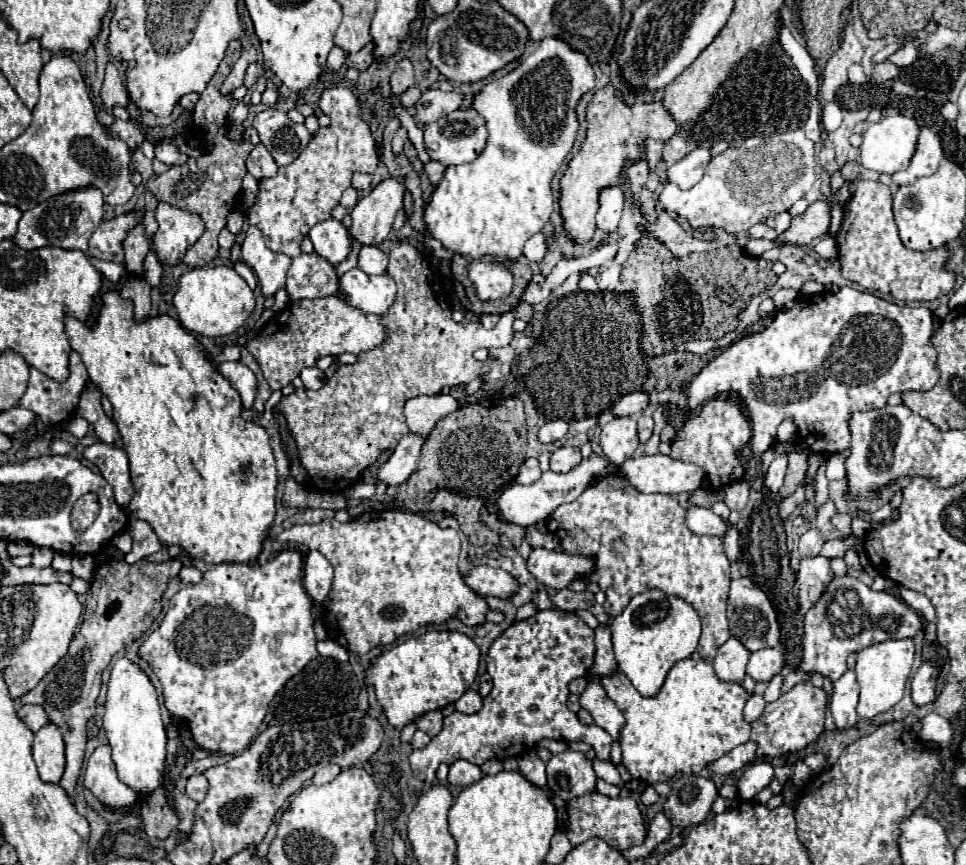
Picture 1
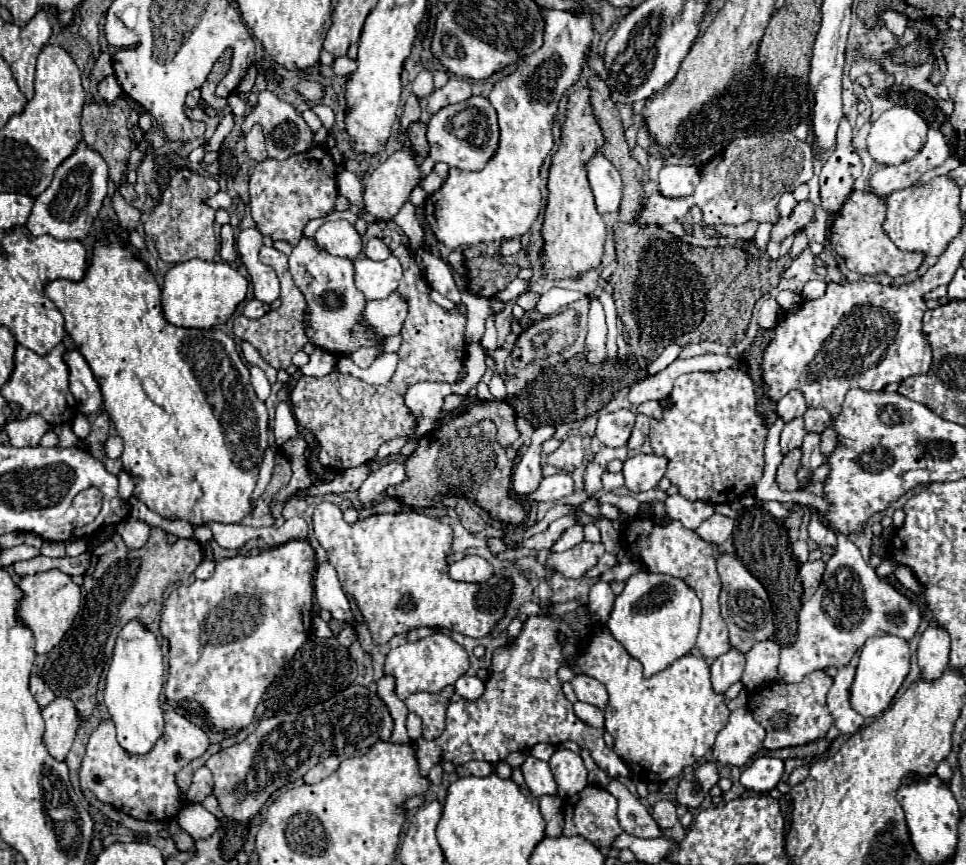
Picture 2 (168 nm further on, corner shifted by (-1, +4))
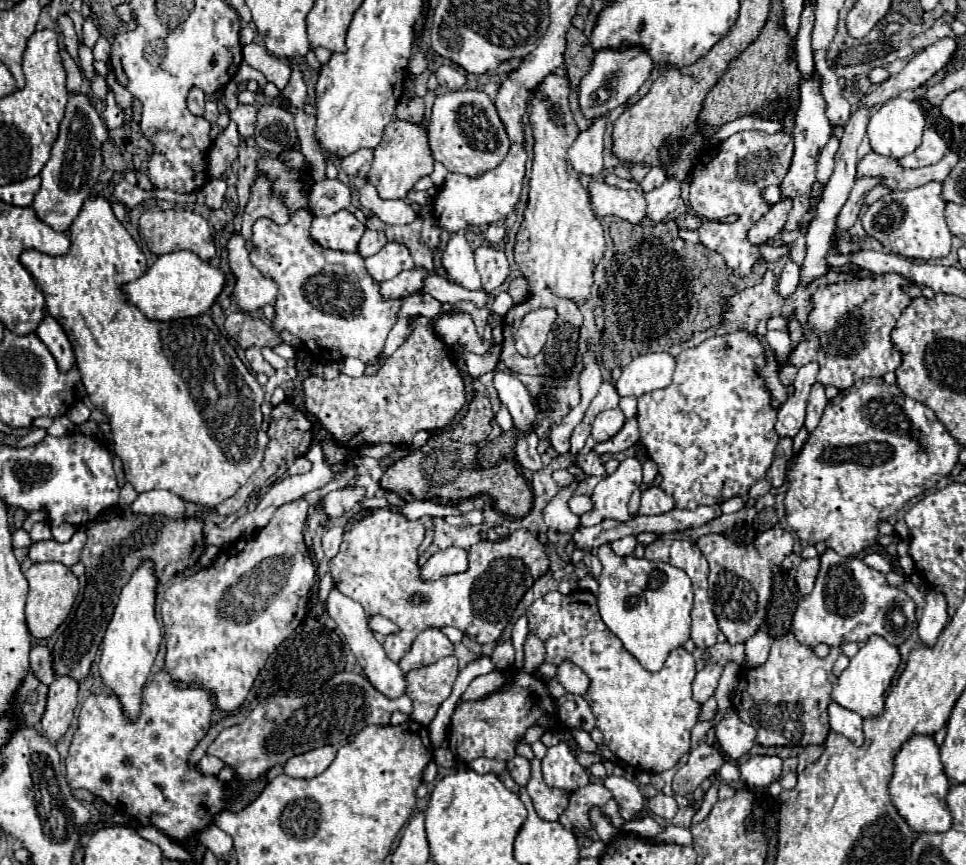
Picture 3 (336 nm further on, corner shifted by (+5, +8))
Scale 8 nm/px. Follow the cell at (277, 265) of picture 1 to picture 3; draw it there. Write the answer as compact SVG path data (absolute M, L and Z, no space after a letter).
M237 233L227 243L229 265L237 277L235 285L235 301L245 313L253 313L267 303L275 303L277 285L269 277L263 277L259 269L249 259L249 251L245 249L243 237Z

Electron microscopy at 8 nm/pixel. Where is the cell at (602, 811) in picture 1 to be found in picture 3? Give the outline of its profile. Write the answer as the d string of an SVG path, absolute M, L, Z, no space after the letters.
M589 783L583 789L569 793L569 807L559 817L559 823L565 829L573 831L577 837L585 837L587 831L593 829L589 811L595 807L603 809L609 799L611 799L611 791L605 789L605 785Z

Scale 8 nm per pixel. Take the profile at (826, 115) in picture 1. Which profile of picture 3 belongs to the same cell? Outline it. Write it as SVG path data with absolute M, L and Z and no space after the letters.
M817 71L811 73L811 77L801 79L801 107L797 111L797 119L795 119L795 129L793 129L793 139L795 139L795 155L789 167L789 173L785 175L781 187L783 197L795 199L799 195L803 195L805 191L811 189L811 185L817 181L815 179L815 167L817 167L817 159L819 153L823 149L823 145L827 145L829 137L833 133L833 125L829 123L827 115L825 115L825 99L821 93L821 77Z

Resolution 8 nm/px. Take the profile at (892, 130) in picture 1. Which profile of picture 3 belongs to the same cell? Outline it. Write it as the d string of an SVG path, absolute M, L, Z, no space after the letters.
M889 99L885 105L881 105L869 119L869 127L867 127L867 137L871 143L871 149L879 155L885 157L895 157L901 159L909 153L913 153L919 145L921 145L921 135L925 129L925 115L923 109L909 99Z

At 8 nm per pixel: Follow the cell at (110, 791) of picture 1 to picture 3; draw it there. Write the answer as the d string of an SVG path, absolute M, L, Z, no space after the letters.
M161 671L153 681L143 689L143 709L141 717L135 723L129 723L123 717L121 705L113 695L91 695L79 713L79 727L75 731L69 755L65 759L67 781L73 789L81 787L101 797L115 809L137 817L143 825L153 825L163 831L173 841L187 841L195 833L207 827L215 813L225 807L223 797L227 789L213 775L203 775L197 767L187 765L187 757L193 747L205 737L211 727L213 701L205 689L199 687L177 687L173 685L169 673Z

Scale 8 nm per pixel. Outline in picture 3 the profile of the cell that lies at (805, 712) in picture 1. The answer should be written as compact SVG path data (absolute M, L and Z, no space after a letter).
M793 633L775 639L765 665L745 669L739 675L739 687L733 695L733 707L741 721L757 729L759 745L821 745L829 733L827 705L837 677L831 673L841 649L835 647L825 659L819 659L813 649L803 647Z

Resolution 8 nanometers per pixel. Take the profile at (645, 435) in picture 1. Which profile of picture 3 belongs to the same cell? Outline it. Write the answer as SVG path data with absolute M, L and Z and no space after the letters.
M631 417L625 421L623 429L615 437L611 437L605 443L597 443L595 451L597 453L619 453L619 451L633 447L637 441L639 441L639 425L637 425L637 419Z

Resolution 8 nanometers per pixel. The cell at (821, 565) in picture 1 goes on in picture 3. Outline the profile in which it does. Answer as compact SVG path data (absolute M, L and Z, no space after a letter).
M803 559L801 565L797 567L797 587L803 595L811 593L813 585L815 585L815 577L819 571L819 559Z

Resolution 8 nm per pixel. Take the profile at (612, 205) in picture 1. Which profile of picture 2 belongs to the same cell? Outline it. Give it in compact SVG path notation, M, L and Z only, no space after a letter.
M597 151L585 163L585 169L591 183L591 191L595 195L597 211L599 213L617 211L621 205L621 175L613 167L613 163Z

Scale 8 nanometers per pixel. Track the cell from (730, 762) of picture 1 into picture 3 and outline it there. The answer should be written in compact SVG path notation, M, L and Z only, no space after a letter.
M729 707L721 721L715 725L715 739L721 751L731 759L739 761L743 755L749 753L749 749L755 743L755 729L743 721L739 721L739 715L733 707Z

